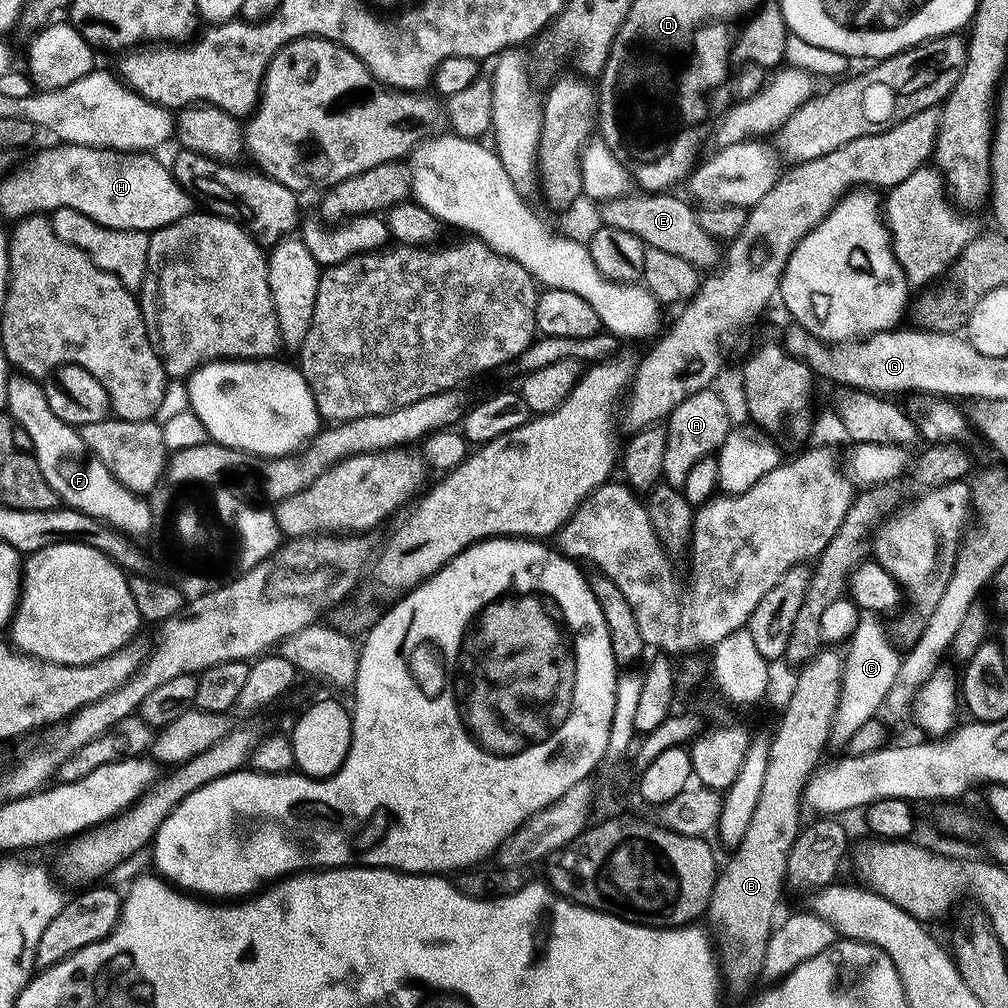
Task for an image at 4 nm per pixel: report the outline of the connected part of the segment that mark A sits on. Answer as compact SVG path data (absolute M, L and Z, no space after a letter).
M705 390L698 394L690 394L673 410L666 421L668 441L666 442L666 458L664 459L663 479L673 488L683 489L686 474L690 474L690 466L702 458L719 453L724 439L730 431L728 424L728 408L716 390Z

